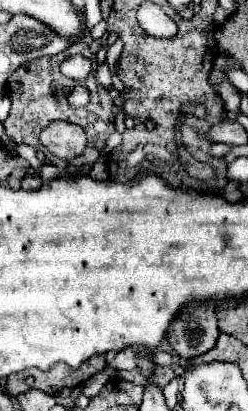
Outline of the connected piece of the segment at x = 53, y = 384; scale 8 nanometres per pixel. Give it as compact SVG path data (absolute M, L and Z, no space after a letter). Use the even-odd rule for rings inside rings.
M102 354L102 356L94 356L94 358L86 360L86 362L84 362L80 368L76 368L76 370L70 368L70 366L66 366L66 364L62 364L62 362L54 364L54 366L52 366L50 370L46 370L46 372L30 368L30 370L24 372L24 378L26 378L26 376L34 376L36 382L34 382L32 388L38 388L38 390L42 390L42 392L46 392L46 394L54 394L56 390L76 388L78 384L84 384L90 376L98 374L98 372L104 370L104 368L106 368L106 356Z

